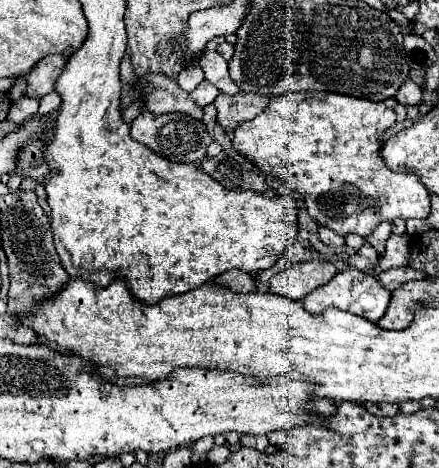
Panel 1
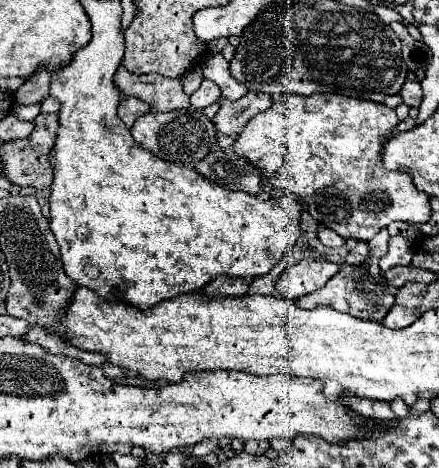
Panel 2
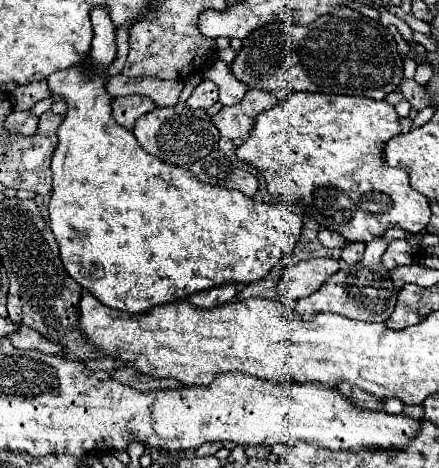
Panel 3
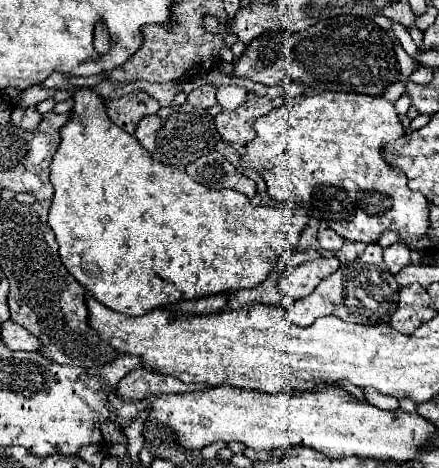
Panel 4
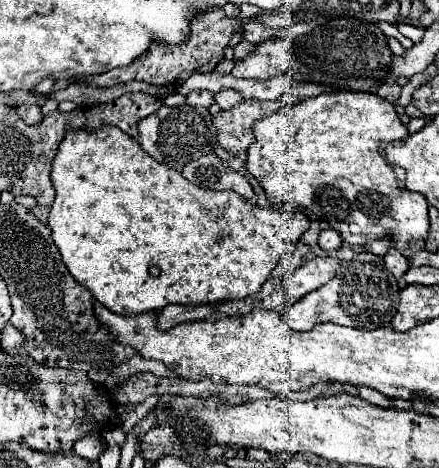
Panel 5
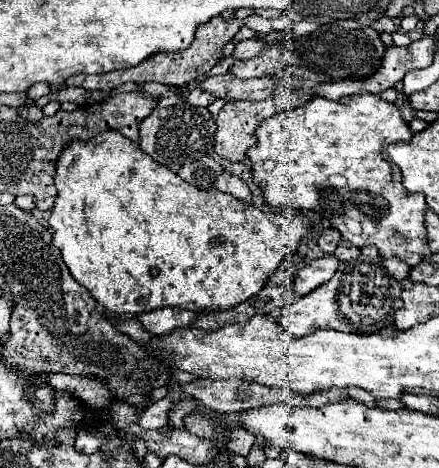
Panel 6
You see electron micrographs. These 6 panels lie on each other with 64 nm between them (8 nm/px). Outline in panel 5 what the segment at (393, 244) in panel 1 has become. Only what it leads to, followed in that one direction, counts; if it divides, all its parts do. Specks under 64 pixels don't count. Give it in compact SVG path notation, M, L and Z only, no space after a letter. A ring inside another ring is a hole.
M390 248L390 250L386 252L384 264L386 264L386 268L388 268L396 278L400 278L400 276L410 268L410 266L408 266L408 260L404 260L404 256L402 256L402 252L400 252L398 248Z

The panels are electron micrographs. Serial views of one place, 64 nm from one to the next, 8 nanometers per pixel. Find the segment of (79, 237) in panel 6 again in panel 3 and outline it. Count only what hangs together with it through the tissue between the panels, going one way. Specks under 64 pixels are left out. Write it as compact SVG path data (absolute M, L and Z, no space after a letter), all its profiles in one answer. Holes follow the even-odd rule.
M92 6L90 18L94 40L86 54L88 66L78 64L48 76L52 96L68 104L52 156L54 182L48 206L50 228L68 274L102 304L128 312L144 312L156 304L176 302L224 282L250 284L264 278L298 242L304 206L296 202L256 202L238 190L204 184L190 170L170 166L144 152L134 134L112 118L112 96L106 90L104 72L116 60L118 48L110 10L106 6Z

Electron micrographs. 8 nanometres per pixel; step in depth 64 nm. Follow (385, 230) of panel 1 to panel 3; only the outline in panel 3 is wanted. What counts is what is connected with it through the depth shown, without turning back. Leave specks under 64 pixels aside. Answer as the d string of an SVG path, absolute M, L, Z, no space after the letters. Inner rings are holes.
M376 236L366 244L364 258L354 266L342 266L332 280L326 280L320 290L316 290L312 296L306 296L304 300L296 302L296 316L310 316L316 312L336 312L342 316L348 316L352 320L362 322L384 322L394 306L396 306L396 288L392 286L392 280L388 276L388 270L382 268L382 254L386 252L388 242L384 236ZM360 284L360 286L358 286Z

